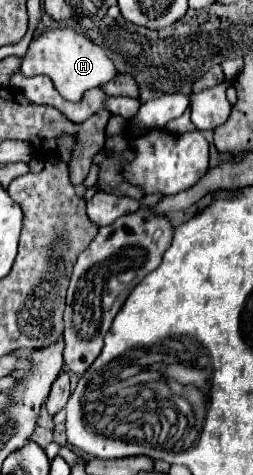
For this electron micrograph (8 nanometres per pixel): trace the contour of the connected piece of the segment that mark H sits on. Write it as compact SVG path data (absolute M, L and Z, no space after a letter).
M48 28L36 36L28 46L20 70L24 76L48 76L54 88L70 102L78 102L86 90L98 88L100 84L112 80L112 76L118 72L98 44L88 40L84 34L74 32L72 28Z

